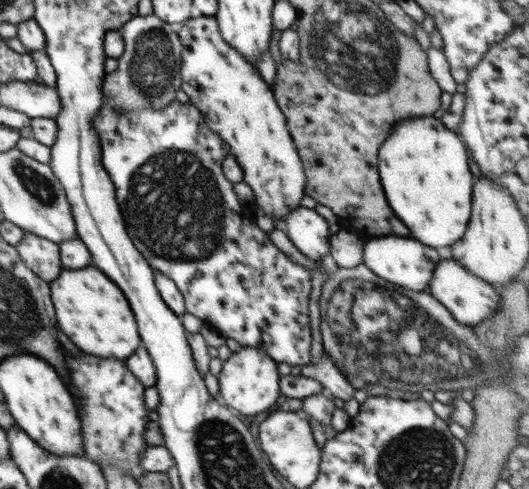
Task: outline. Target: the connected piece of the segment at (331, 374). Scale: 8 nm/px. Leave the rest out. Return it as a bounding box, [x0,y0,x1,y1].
[301,351,356,401]

